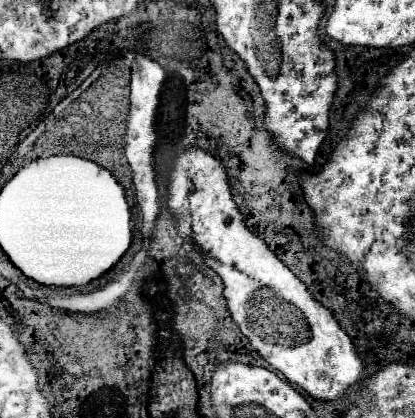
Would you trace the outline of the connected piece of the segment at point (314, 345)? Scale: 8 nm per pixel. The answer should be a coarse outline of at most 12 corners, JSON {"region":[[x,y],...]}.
{"region":[[178,153],[168,209],[252,347],[318,401],[364,379],[332,313],[256,235],[220,161]]}

